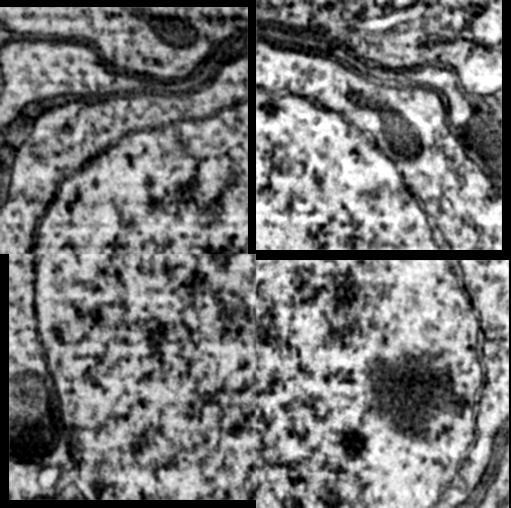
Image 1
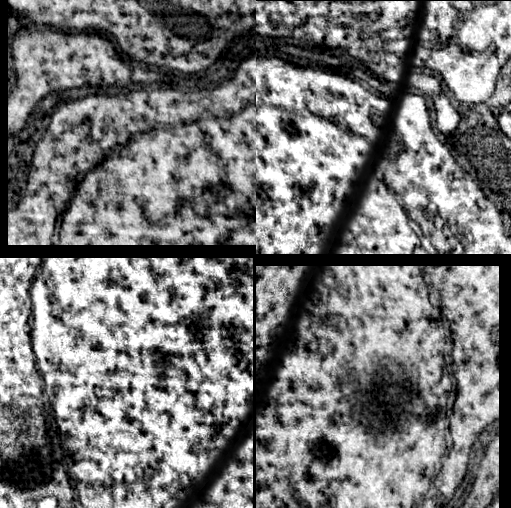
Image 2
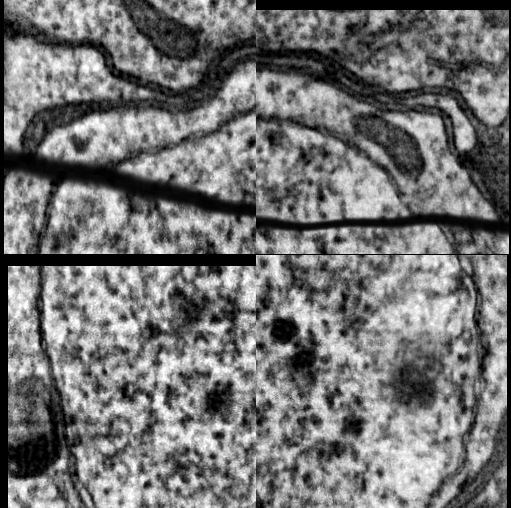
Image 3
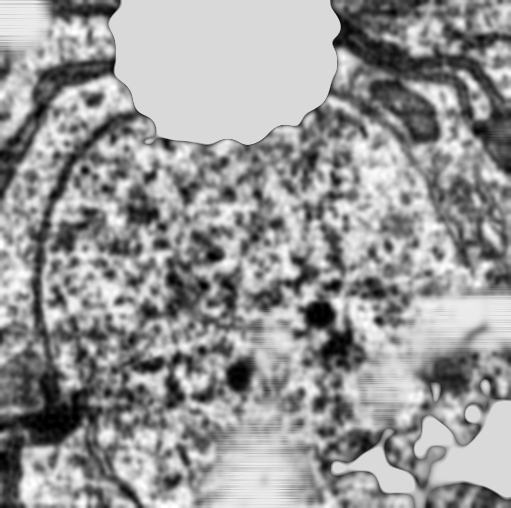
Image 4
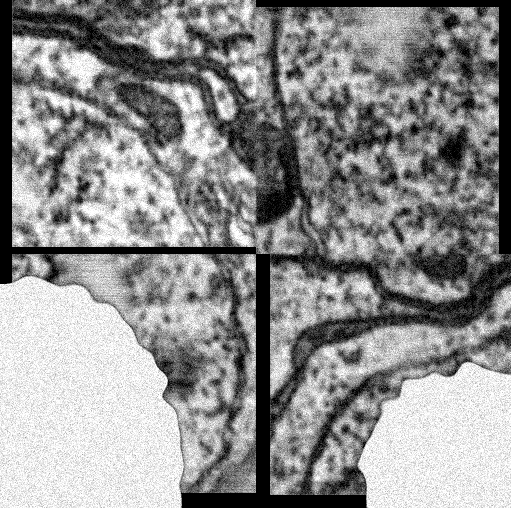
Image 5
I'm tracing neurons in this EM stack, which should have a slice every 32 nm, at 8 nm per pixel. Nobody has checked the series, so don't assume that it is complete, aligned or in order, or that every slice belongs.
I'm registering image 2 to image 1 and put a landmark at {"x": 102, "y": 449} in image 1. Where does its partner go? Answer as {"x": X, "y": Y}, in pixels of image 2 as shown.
{"x": 104, "y": 479}

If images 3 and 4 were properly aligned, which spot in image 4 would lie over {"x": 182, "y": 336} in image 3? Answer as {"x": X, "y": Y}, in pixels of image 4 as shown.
{"x": 178, "y": 319}

